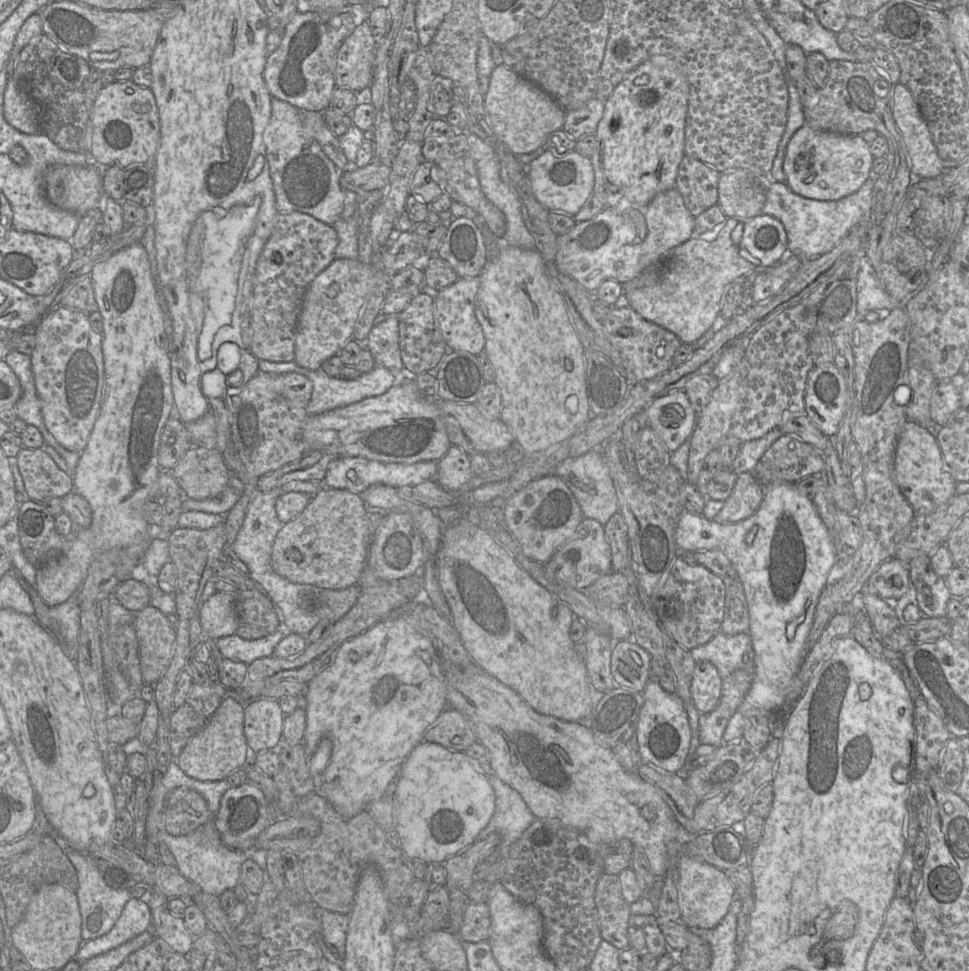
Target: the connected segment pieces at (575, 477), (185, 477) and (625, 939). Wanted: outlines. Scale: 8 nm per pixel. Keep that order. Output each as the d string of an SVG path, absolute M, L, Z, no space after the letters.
M591 449L582 455L566 458L549 474L561 478L577 500L585 518L593 518L605 525L618 512L618 500L609 468L598 449Z
M193 445L170 473L184 497L194 500L215 498L230 483L230 471L216 448Z
M601 875L596 883L594 900L602 939L620 951L629 948L628 921L631 910L622 895L618 875Z

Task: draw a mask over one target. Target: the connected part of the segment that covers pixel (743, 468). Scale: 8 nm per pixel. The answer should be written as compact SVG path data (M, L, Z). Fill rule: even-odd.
M774 428L759 439L744 442L730 469L737 475L752 472L766 450L782 435L779 428Z

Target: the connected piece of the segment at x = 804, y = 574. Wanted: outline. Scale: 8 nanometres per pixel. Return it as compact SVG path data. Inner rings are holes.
M775 483L770 487L765 487L764 498L758 510L752 516L739 522L718 523L714 520L709 520L705 518L702 514L695 514L688 511L684 511L680 515L676 525L675 542L680 550L688 550L691 552L702 551L702 550L713 550L713 549L722 550L729 559L729 561L731 562L731 564L736 569L739 579L743 585L745 597L747 600L749 617L750 617L750 627L748 634L751 637L752 646L754 650L755 676L749 691L744 697L742 704L740 705L738 710L734 713L734 715L731 717L724 731L723 742L731 743L742 738L746 726L746 719L752 716L772 717L774 715L774 717L777 717L776 720L786 721L786 718L788 717L790 711L792 710L792 704L790 704L790 698L792 697L792 694L795 691L795 678L801 666L801 663L807 654L807 638L813 624L816 606L818 604L818 600L822 591L827 586L827 584L830 583L831 578L834 575L834 566L837 562L837 554L833 538L830 532L828 531L826 525L820 518L811 498L808 495L804 495L803 493L801 493L795 486L795 483ZM753 526L758 526L758 531L753 543L751 545L748 545L745 541L745 537Z

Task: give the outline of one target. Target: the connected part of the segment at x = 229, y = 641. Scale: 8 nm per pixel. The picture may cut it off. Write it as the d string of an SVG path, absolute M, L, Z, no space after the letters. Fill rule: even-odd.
M283 627L258 640L246 640L233 634L216 640L223 658L250 665L257 659L273 656L276 645L288 634Z

